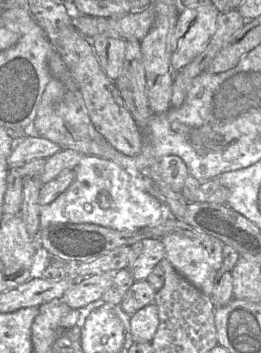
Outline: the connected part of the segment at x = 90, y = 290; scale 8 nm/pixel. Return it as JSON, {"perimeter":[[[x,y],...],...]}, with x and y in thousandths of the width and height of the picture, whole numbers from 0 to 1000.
{"perimeter":[[[418,768],[330,785],[310,799],[276,807],[234,850],[272,875],[303,875],[387,847],[429,807],[444,771]]]}

